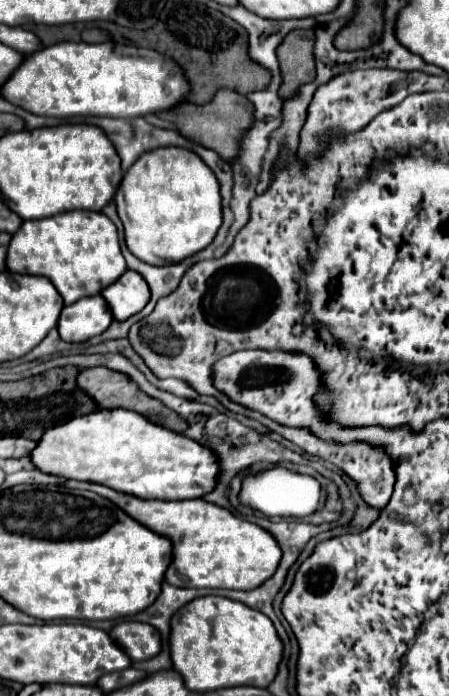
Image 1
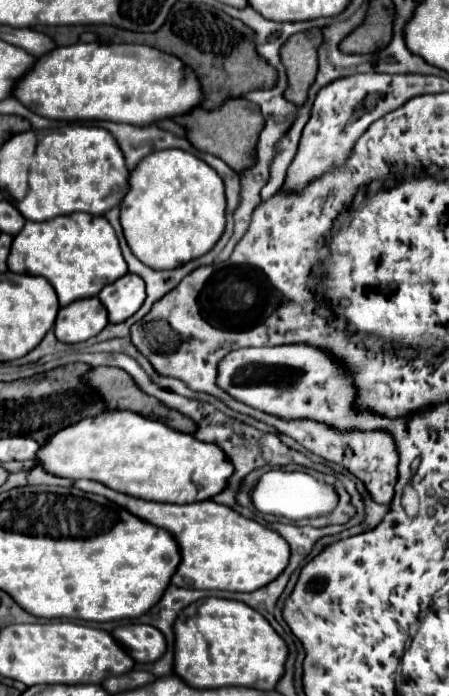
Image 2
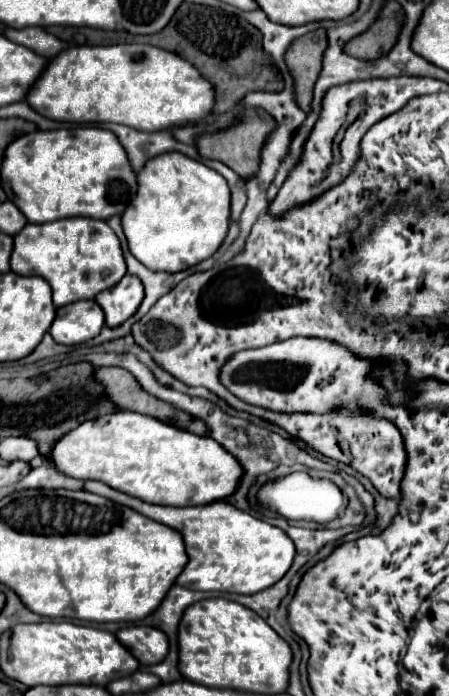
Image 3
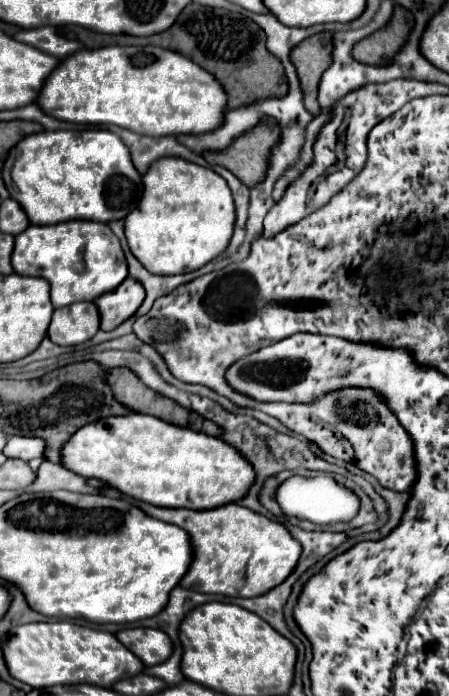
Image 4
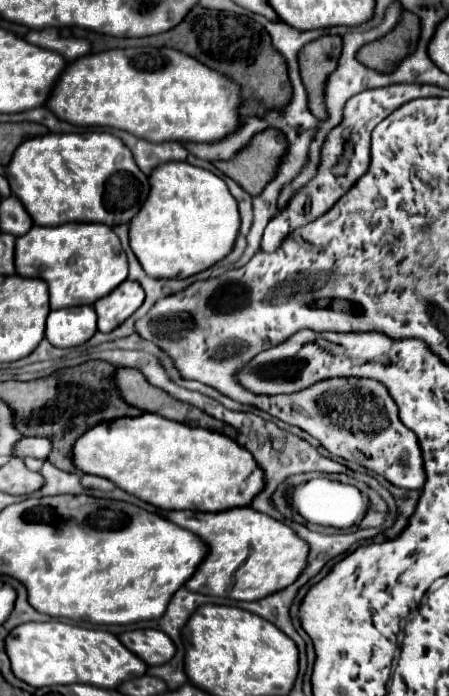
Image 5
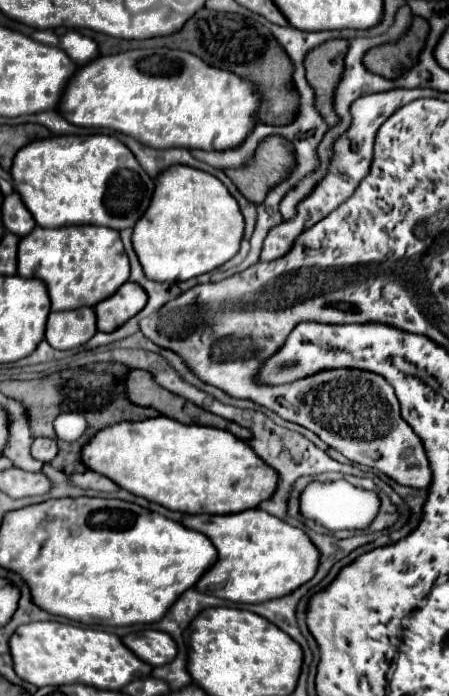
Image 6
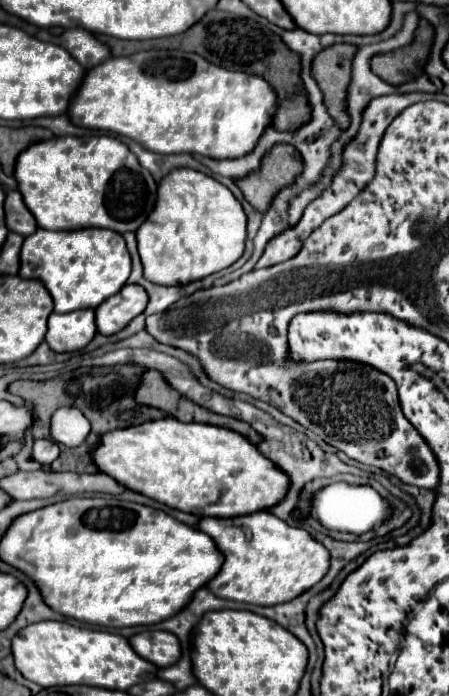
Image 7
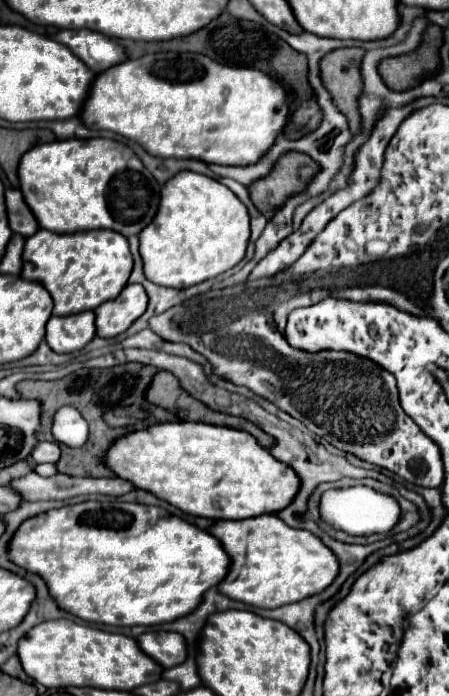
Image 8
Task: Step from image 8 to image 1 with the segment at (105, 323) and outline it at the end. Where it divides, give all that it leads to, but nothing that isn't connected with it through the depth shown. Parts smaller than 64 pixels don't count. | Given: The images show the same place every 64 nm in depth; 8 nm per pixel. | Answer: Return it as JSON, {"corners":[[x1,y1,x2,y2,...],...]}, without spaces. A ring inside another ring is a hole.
{"corners":[[126,270,114,284,104,288,102,296,112,308,114,320,122,322,146,306,150,298,150,290,146,280,138,272]]}

